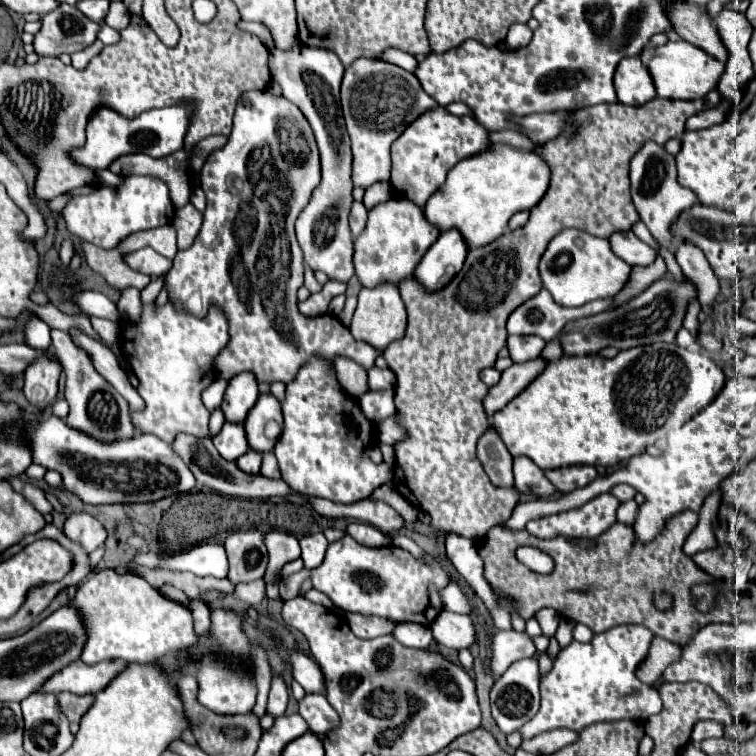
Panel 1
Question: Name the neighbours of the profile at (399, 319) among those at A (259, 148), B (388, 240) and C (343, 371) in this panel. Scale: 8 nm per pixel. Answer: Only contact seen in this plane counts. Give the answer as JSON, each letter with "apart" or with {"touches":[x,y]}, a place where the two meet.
{"A":{"touches":[364,340]},"B":{"touches":[380,283]},"C":"apart"}

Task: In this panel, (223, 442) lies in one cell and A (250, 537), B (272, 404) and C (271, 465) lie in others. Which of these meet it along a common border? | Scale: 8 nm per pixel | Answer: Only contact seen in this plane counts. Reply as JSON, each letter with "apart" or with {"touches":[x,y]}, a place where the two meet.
{"A":"apart","B":{"touches":[246,435]},"C":"apart"}

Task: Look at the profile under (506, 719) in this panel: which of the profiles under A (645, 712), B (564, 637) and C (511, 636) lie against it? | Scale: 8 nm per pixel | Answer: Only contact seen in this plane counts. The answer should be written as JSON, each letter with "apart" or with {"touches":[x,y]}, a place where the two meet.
{"A":{"touches":[539,706]},"B":"apart","C":{"touches":[512,663]}}

